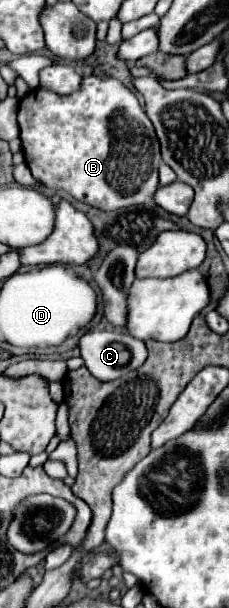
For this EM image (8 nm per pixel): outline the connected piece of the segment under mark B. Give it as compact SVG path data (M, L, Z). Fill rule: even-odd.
M84 76L80 92L74 92L70 96L58 96L54 92L36 88L20 100L18 124L24 158L32 176L48 188L68 192L78 202L110 212L128 206L140 206L148 198L152 198L158 188L160 144L154 134L152 122L148 120L136 94L116 78ZM114 120L122 120L120 136L112 132Z

